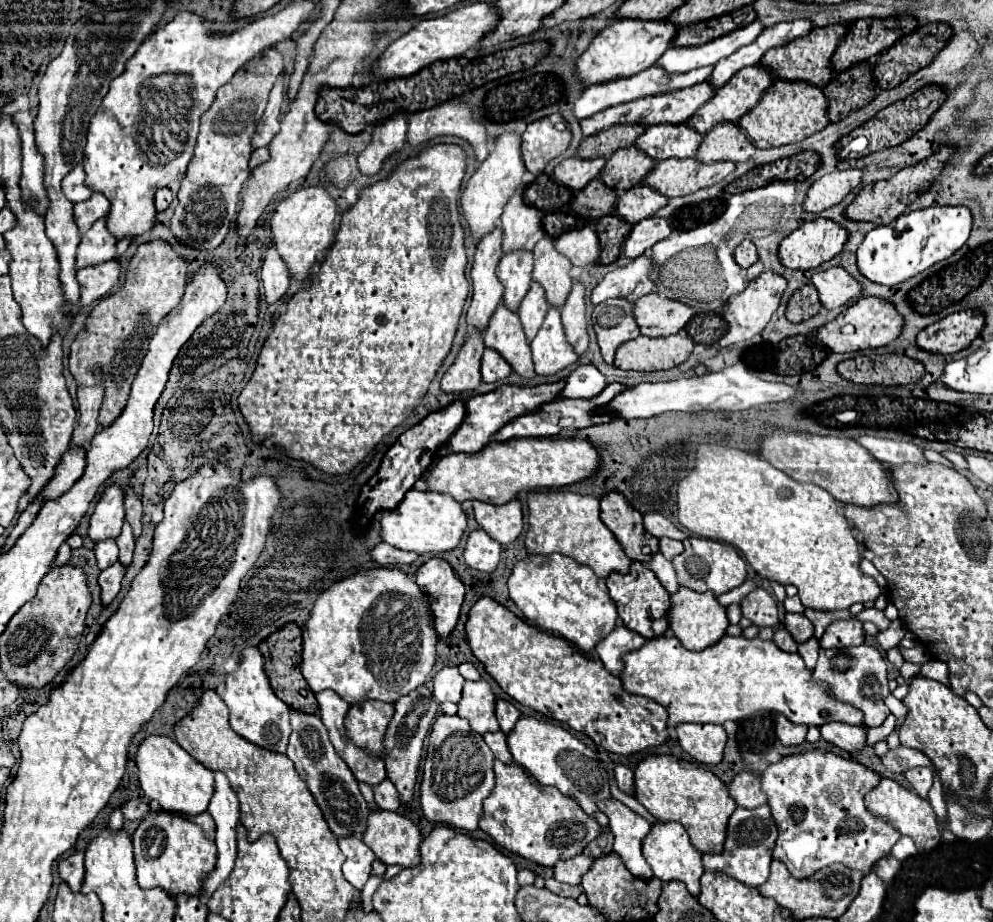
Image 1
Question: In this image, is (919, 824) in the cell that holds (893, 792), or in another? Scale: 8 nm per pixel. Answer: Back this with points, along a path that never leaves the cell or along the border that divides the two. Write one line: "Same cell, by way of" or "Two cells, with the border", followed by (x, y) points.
Same cell, by way of (900, 816)

